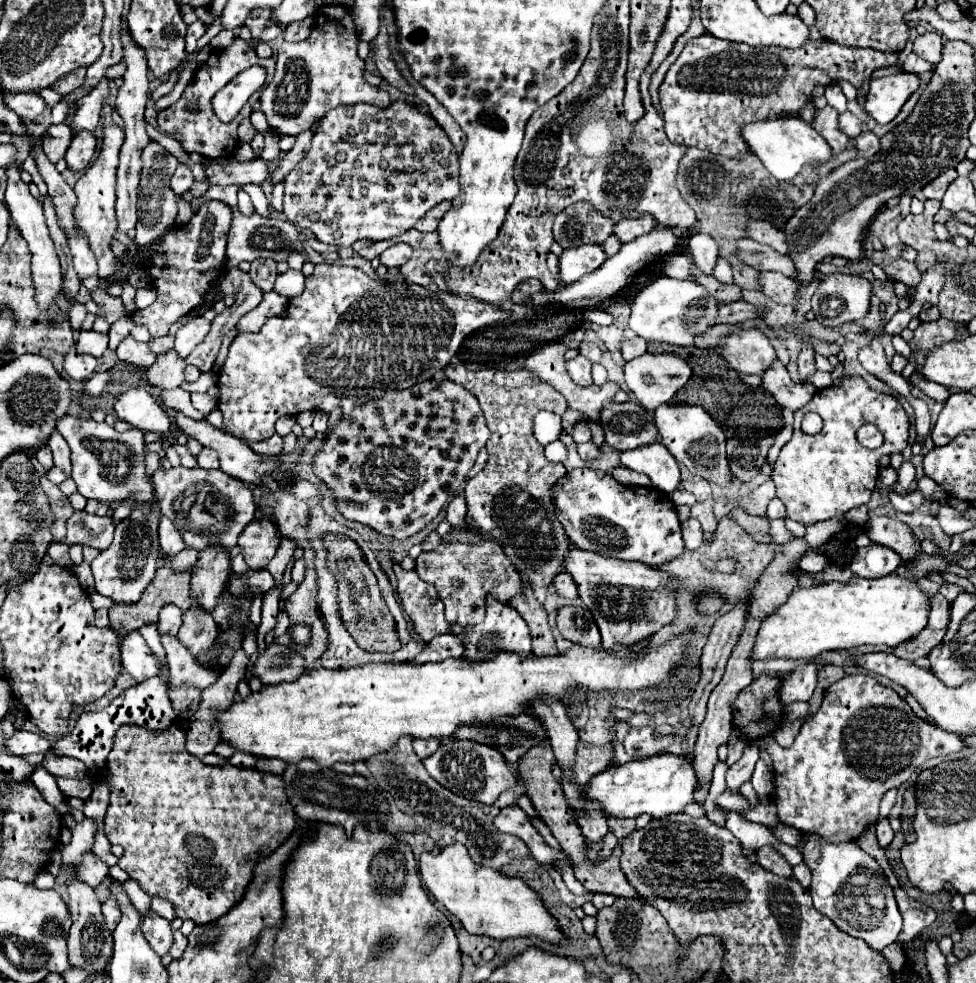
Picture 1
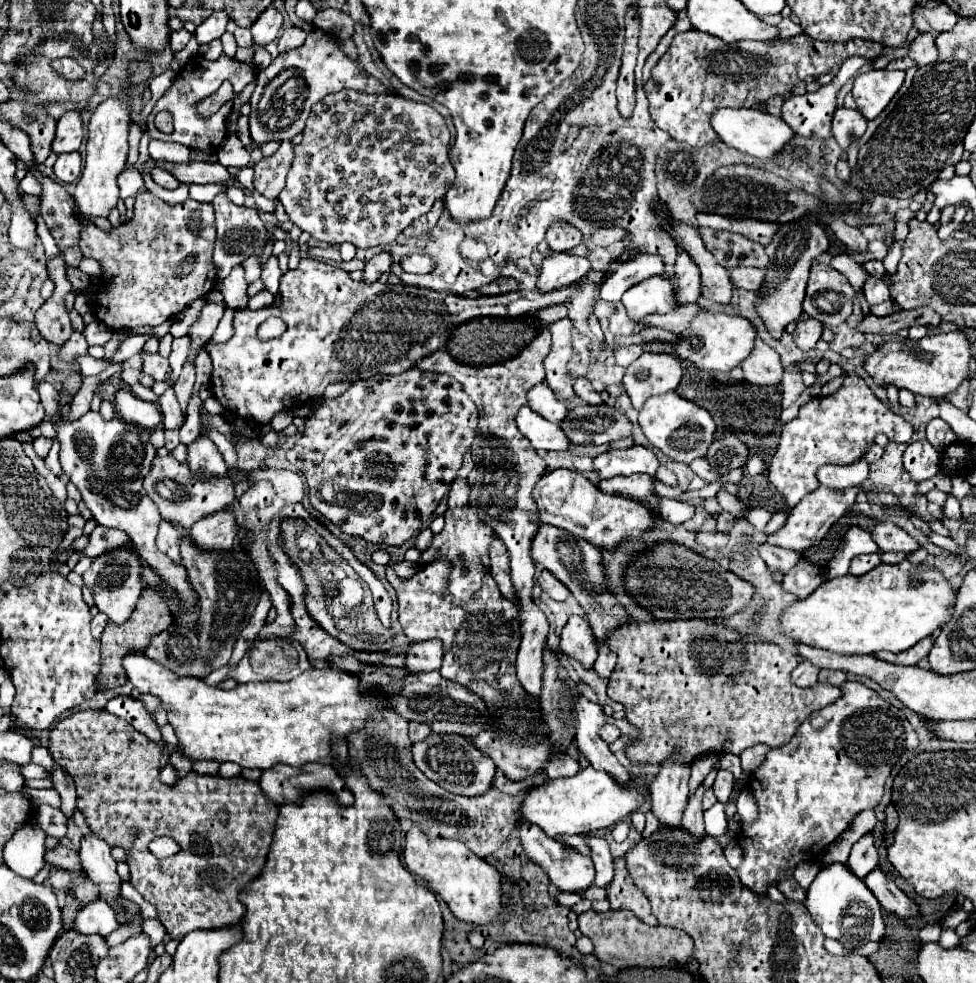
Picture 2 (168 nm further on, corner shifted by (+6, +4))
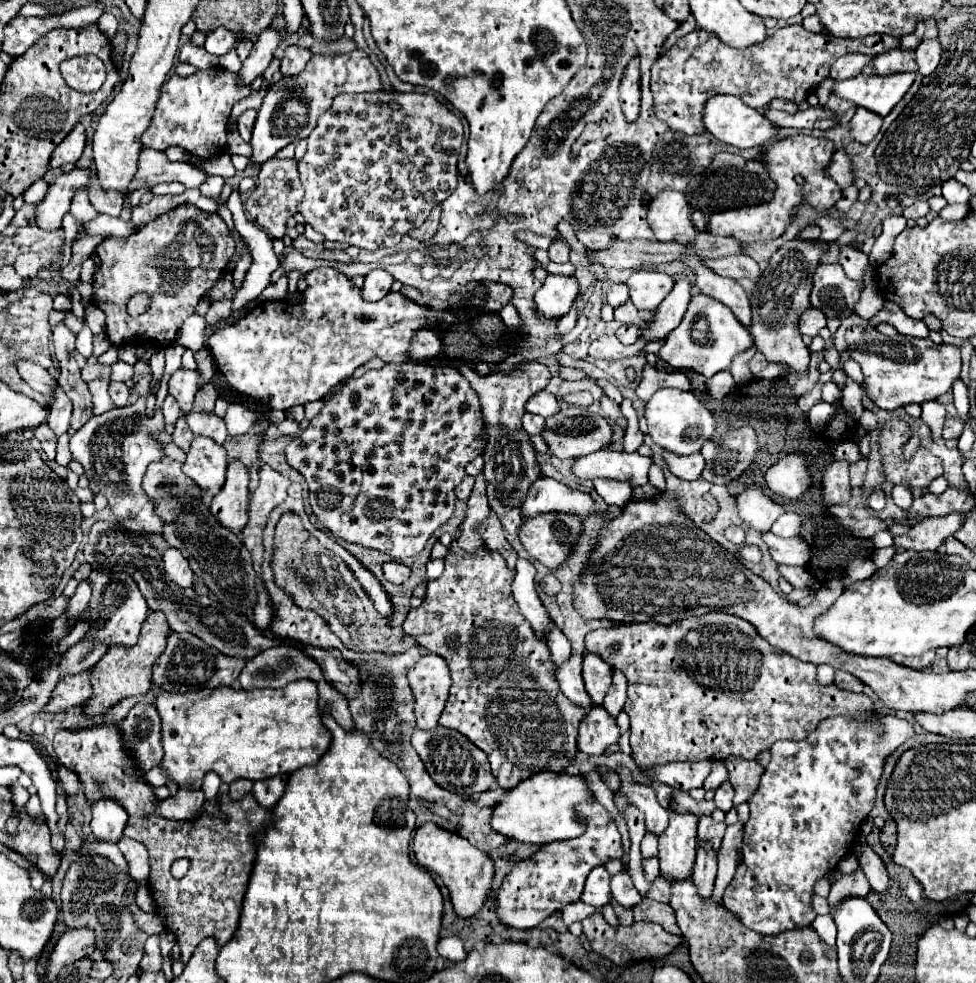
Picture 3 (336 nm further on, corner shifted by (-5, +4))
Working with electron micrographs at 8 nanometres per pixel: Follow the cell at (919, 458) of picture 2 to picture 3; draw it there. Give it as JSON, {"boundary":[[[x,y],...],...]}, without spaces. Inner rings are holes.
{"boundary":[[[929,400],[929,402],[923,402],[923,414],[921,418],[929,424],[931,432],[933,432],[933,439],[939,440],[942,436],[943,425],[946,416],[946,409],[941,402],[937,400]]]}

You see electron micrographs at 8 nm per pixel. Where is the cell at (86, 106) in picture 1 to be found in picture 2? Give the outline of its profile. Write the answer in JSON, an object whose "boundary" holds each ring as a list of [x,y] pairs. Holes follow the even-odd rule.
{"boundary":[[[68,110],[58,120],[56,140],[52,144],[52,150],[56,154],[72,152],[72,150],[78,150],[80,148],[82,138],[84,138],[84,122],[82,122],[80,116],[82,114],[78,110]]]}

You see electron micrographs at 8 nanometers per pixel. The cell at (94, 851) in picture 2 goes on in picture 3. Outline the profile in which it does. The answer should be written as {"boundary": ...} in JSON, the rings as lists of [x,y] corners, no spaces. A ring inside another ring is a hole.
{"boundary":[[[99,800],[93,804],[93,820],[91,832],[101,836],[103,842],[117,842],[123,836],[123,828],[127,824],[127,812],[115,800]]]}

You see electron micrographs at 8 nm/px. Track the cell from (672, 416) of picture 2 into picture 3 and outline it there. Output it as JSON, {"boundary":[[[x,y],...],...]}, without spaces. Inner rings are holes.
{"boundary":[[[661,388],[645,406],[645,418],[649,426],[649,436],[663,450],[675,454],[695,454],[701,450],[703,442],[711,438],[715,430],[715,416],[691,394],[675,388]]]}

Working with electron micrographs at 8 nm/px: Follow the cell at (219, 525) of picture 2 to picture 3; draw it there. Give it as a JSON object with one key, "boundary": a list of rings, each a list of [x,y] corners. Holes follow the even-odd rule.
{"boundary":[[[229,462],[227,480],[221,492],[213,498],[213,514],[229,528],[231,532],[241,532],[247,520],[247,502],[249,502],[249,472],[241,462]]]}

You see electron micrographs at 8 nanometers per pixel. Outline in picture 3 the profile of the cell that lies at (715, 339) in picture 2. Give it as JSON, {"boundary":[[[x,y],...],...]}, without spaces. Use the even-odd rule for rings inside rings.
{"boundary":[[[693,294],[681,324],[665,338],[659,358],[675,370],[693,370],[711,378],[713,374],[731,366],[731,360],[753,346],[749,330],[733,316],[733,312],[719,300],[707,294]]]}

